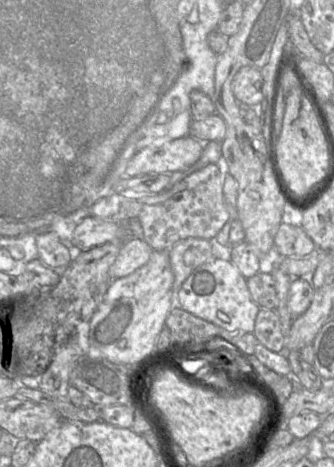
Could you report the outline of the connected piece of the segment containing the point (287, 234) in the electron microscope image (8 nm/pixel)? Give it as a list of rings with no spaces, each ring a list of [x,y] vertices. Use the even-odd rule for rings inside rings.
[[[281,222],[274,238],[274,251],[284,257],[304,257],[316,249],[313,240],[300,226]]]

